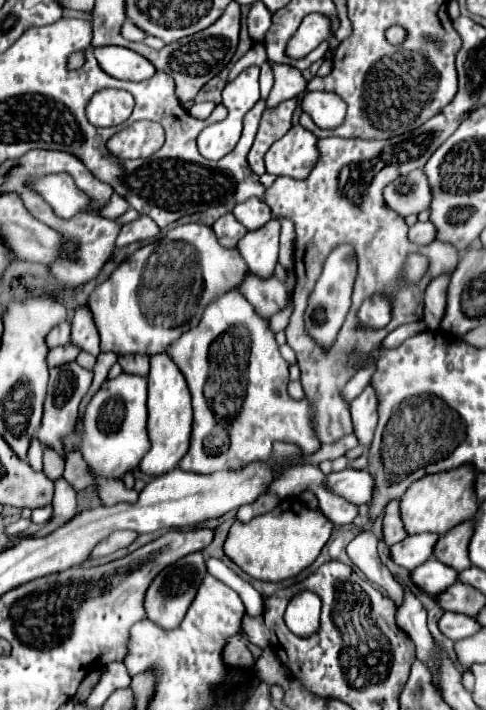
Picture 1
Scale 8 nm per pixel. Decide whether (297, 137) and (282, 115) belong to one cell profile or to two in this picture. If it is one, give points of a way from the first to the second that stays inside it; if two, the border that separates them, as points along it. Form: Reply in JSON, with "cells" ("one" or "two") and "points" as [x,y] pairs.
{"cells":"two","points":[[266,172],[264,158],[267,151],[275,141],[284,137],[291,130],[292,125]]}

